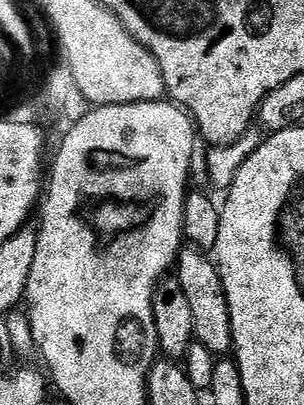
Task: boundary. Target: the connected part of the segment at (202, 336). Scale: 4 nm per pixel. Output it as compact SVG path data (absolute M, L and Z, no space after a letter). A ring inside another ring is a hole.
M192 246L182 247L177 255L175 275L179 286L183 286L183 295L191 306L193 339L207 346L214 357L224 357L233 352L233 327L231 326L231 306L227 306L227 294L223 286L221 269L201 249Z

